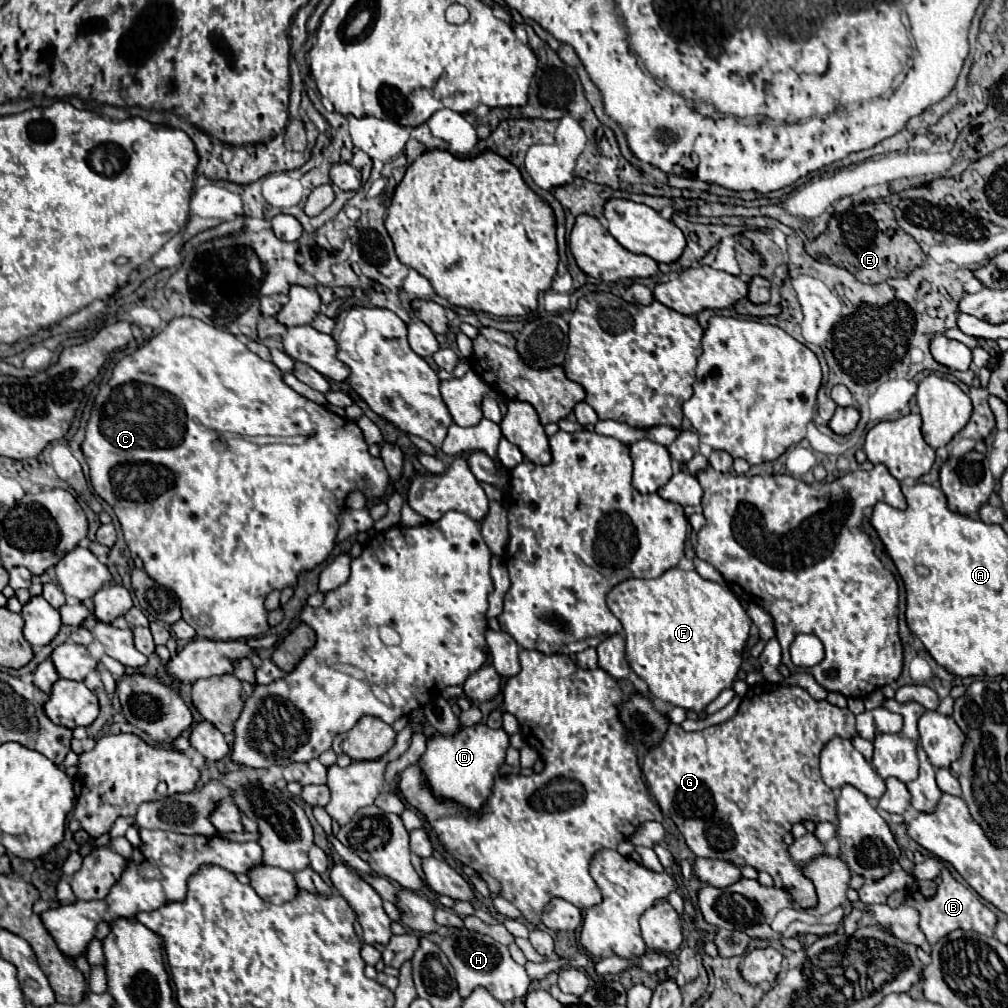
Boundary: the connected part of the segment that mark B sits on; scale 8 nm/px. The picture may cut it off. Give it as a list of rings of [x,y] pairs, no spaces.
[[[943,870],[941,888],[937,890],[937,894],[933,898],[927,900],[919,892],[909,892],[905,902],[919,910],[919,914],[921,914],[921,930],[927,936],[929,944],[935,944],[941,936],[947,936],[953,930],[971,930],[971,932],[979,932],[979,934],[985,934],[985,936],[993,936],[995,934],[995,926],[997,926],[995,912],[991,912],[977,898],[977,894],[973,890],[969,890],[961,882],[957,882],[949,874],[949,870]]]

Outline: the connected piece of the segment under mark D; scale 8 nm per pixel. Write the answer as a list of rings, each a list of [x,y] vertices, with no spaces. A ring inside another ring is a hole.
[[[475,724],[469,728],[461,728],[455,736],[439,734],[429,738],[427,752],[421,756],[419,766],[425,772],[427,784],[435,796],[447,796],[449,800],[465,804],[469,812],[477,812],[489,798],[497,770],[505,762],[507,748],[509,734],[503,728],[493,730],[487,724]]]

